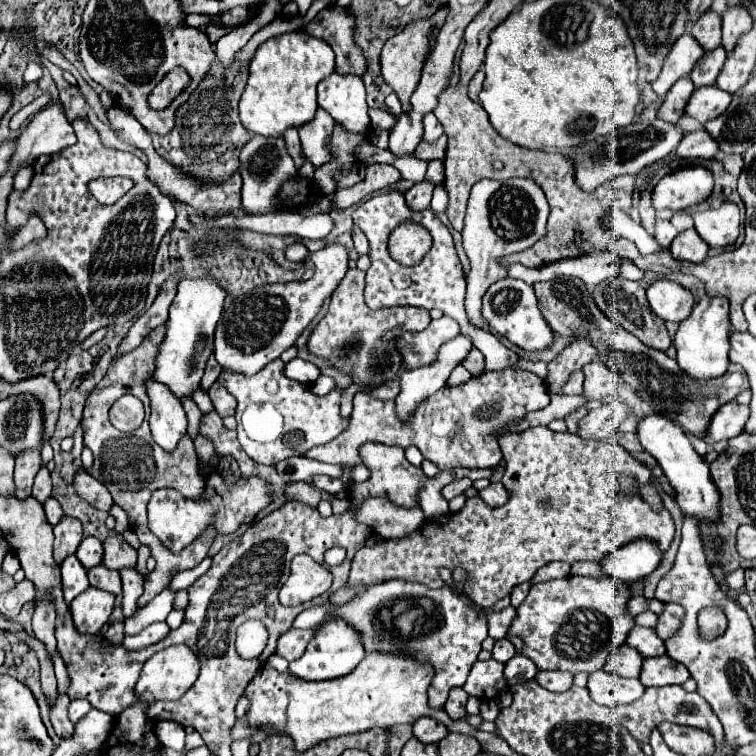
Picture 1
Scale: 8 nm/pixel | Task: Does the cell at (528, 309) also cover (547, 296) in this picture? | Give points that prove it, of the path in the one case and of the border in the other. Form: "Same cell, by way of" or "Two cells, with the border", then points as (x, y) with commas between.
Two cells, with the border (533, 285), (536, 298), (538, 299), (538, 306), (540, 312), (542, 313), (542, 316), (548, 321), (550, 328), (552, 328), (555, 334)

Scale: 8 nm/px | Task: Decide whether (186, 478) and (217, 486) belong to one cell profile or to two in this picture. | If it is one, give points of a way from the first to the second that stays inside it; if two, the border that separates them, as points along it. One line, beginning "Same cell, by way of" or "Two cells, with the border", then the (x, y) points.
Two cells, with the border (205, 477), (204, 491), (198, 499), (186, 498), (184, 495), (181, 495), (181, 492), (170, 487), (157, 489), (155, 492), (152, 492), (152, 497)

